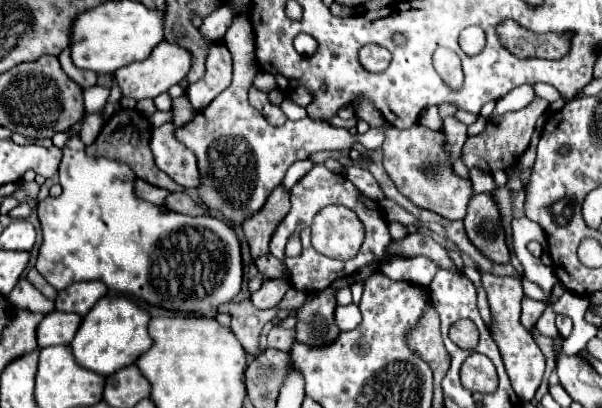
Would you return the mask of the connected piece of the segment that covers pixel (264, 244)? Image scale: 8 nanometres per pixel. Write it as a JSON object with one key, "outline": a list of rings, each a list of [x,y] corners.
{"outline":[[[277,186],[271,192],[267,204],[257,214],[253,214],[251,218],[247,218],[243,222],[243,232],[249,242],[253,260],[257,260],[259,256],[269,252],[273,232],[275,232],[277,224],[287,216],[287,212],[289,212],[289,192],[283,190],[281,186]]]}

